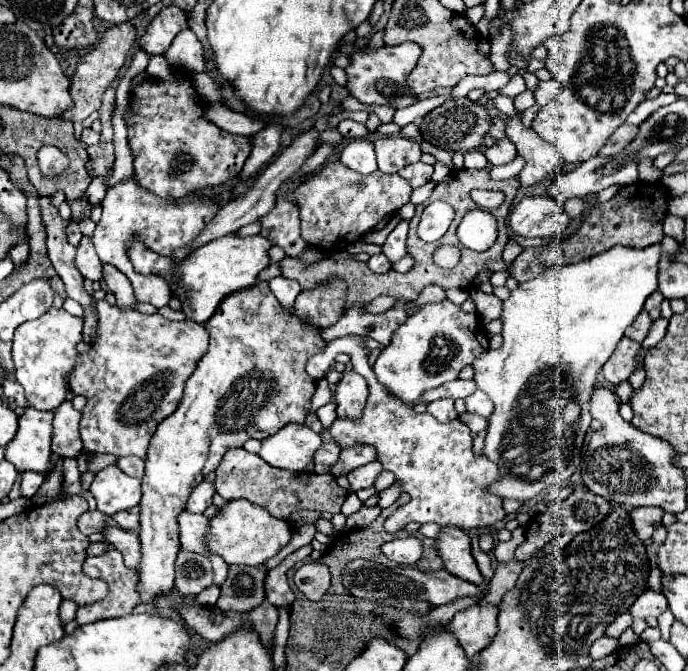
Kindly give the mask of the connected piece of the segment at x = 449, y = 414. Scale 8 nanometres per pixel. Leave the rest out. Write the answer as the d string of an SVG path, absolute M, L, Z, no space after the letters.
M436 400L428 406L428 412L438 420L438 422L452 422L458 418L454 410L454 400Z

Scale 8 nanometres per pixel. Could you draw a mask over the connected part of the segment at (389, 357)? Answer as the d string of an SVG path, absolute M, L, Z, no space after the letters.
M450 300L424 304L412 314L392 336L392 342L380 352L374 374L378 382L398 400L414 406L426 390L438 388L448 380L456 380L466 364L472 364L488 348L488 336L478 316L464 314Z

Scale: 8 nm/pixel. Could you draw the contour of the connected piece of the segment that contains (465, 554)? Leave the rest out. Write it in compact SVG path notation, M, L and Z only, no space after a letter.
M442 528L436 540L436 548L440 552L440 558L444 560L444 568L450 574L478 586L484 582L484 576L480 574L476 560L472 558L472 552L470 552L470 538L462 530Z

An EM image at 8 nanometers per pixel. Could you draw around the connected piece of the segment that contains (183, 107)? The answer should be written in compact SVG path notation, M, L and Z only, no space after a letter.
M176 68L176 74L180 80L172 84L152 78L136 86L126 116L128 144L134 154L134 176L144 188L164 200L178 200L192 190L216 186L238 176L250 154L250 138L228 134L208 122L202 116L190 76L180 68Z

